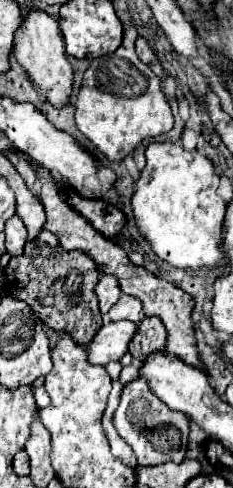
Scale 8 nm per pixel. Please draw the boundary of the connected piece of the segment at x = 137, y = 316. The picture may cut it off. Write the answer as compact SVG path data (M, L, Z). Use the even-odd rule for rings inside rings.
M121 296L119 302L109 310L109 318L111 320L131 320L135 324L139 324L143 320L143 308L141 302L133 296Z

